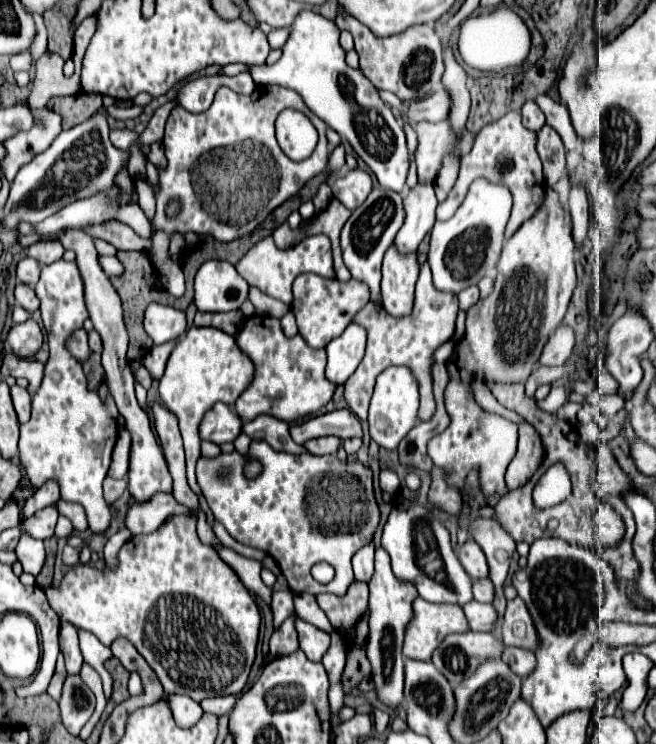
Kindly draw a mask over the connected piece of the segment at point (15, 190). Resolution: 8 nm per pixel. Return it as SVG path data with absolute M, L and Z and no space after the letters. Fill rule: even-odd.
M96 113L84 123L62 131L48 149L24 165L10 185L10 197L4 205L4 225L16 229L18 221L40 223L76 199L90 197L112 187L122 165L128 165L128 153L116 149L108 139L110 127L104 113Z

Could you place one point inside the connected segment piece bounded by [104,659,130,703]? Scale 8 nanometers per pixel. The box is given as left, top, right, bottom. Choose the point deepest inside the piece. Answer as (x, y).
(119, 674)

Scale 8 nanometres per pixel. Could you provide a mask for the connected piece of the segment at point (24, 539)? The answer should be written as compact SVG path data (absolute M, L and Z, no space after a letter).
M22 535L14 553L20 559L26 573L38 575L38 571L44 565L44 545L40 539L32 539L30 535Z

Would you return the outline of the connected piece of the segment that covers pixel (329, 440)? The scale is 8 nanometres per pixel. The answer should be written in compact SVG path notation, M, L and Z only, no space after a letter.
M320 437L320 439L310 439L308 443L304 443L304 447L312 455L328 455L328 453L336 453L340 443L342 441L338 437Z

